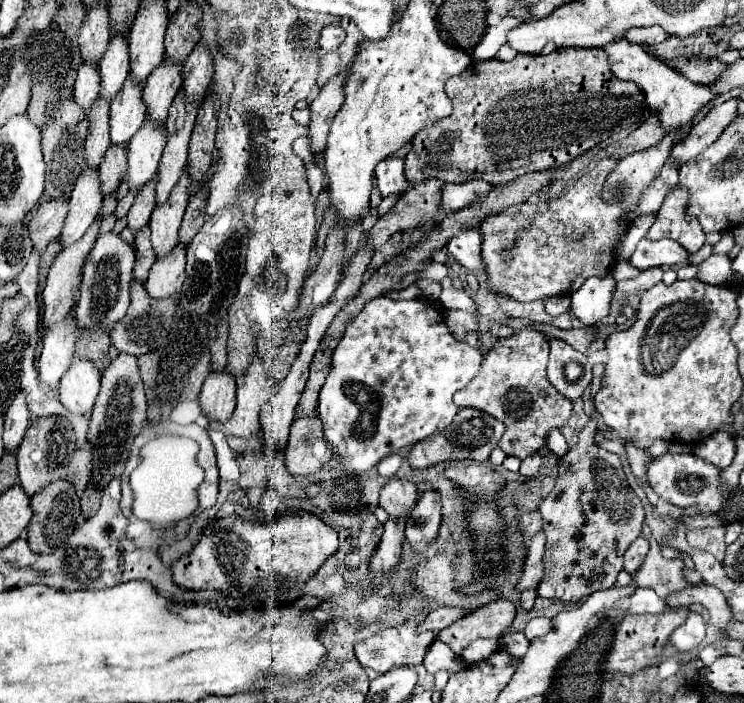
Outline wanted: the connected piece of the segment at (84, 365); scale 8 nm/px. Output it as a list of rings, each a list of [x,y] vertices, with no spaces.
[[[74,359],[60,381],[60,403],[76,415],[90,417],[100,387],[100,373],[90,361]]]

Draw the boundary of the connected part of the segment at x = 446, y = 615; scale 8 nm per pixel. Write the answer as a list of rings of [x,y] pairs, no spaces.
[[[442,607],[436,611],[430,611],[426,615],[426,619],[418,625],[418,633],[424,631],[432,631],[432,633],[440,633],[442,629],[446,629],[448,625],[452,625],[454,621],[458,621],[460,617],[464,617],[462,609],[450,609],[450,607]]]

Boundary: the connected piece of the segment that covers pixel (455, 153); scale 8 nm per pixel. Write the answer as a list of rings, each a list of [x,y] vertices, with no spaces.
[[[560,47],[560,49],[554,49],[550,55],[518,53],[512,61],[498,61],[498,59],[474,61],[460,75],[454,75],[454,77],[446,79],[446,95],[452,97],[454,113],[450,117],[446,117],[446,121],[438,121],[438,125],[418,133],[418,137],[414,137],[414,141],[412,141],[412,151],[404,159],[406,161],[404,173],[406,173],[406,179],[410,183],[422,183],[426,179],[440,179],[444,183],[466,183],[470,179],[482,179],[490,185],[504,185],[504,183],[510,183],[510,181],[514,181],[514,179],[518,179],[526,173],[556,169],[556,167],[584,155],[588,149],[606,141],[610,135],[614,135],[622,129],[628,129],[636,123],[634,121],[634,95],[628,95],[628,81],[622,81],[622,79],[614,77],[614,73],[610,73],[610,61],[608,61],[606,53],[602,49],[596,49],[596,47],[588,47],[588,49],[584,49],[584,47],[578,47],[578,49]]]

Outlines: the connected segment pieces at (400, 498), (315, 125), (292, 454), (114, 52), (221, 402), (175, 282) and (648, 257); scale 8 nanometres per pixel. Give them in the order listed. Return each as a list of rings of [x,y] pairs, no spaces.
[[[392,477],[386,487],[380,491],[380,507],[388,511],[392,519],[408,517],[410,511],[416,507],[420,497],[420,491],[414,483],[408,483],[406,479]]]
[[[342,73],[332,77],[320,89],[320,95],[310,103],[312,119],[308,125],[308,141],[314,155],[324,153],[330,121],[334,119],[334,113],[338,113],[338,105],[342,105],[342,89],[338,89],[338,85],[342,85]]]
[[[314,413],[314,417],[298,417],[292,423],[284,457],[286,469],[294,477],[312,475],[330,461],[332,453],[330,445],[322,441],[322,425],[318,425],[318,413]]]
[[[114,37],[114,41],[108,43],[108,49],[102,57],[100,65],[100,97],[108,103],[118,95],[122,89],[130,69],[128,69],[128,53],[126,53],[128,39],[122,41],[122,37]]]
[[[212,371],[206,377],[198,403],[208,423],[226,423],[232,417],[232,411],[236,407],[236,385],[236,379],[226,371]]]
[[[176,245],[170,257],[156,259],[150,277],[146,281],[146,291],[152,299],[178,297],[184,283],[184,265],[186,265],[186,247]]]
[[[642,237],[630,261],[638,269],[650,269],[650,267],[662,267],[662,265],[690,263],[690,255],[676,241],[670,241],[670,239],[652,241],[648,237]]]

